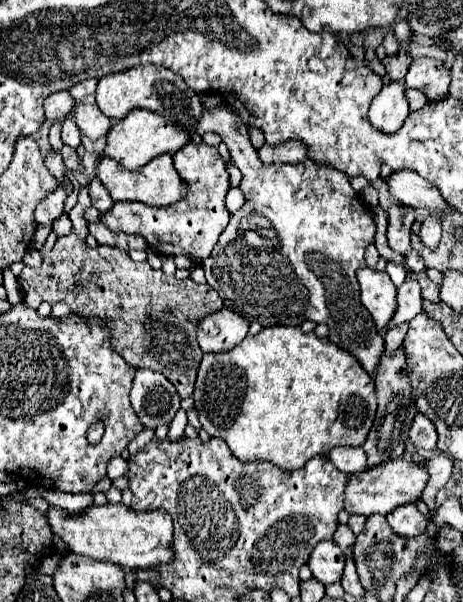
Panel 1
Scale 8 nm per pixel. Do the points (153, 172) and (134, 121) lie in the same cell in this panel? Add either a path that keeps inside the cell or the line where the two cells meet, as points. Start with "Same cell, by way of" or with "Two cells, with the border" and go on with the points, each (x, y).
Two cells, with the border (104, 155), (116, 160), (122, 167), (130, 171), (144, 168), (145, 164), (149, 164), (153, 158), (161, 154), (171, 153), (173, 155)

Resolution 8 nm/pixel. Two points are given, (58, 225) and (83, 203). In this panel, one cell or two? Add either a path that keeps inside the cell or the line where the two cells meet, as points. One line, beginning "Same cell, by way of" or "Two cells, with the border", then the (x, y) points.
Two cells, with the border (59, 237), (69, 237), (73, 233), (73, 223), (71, 222), (71, 219), (69, 218), (68, 214)

